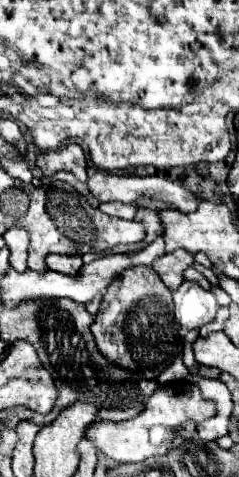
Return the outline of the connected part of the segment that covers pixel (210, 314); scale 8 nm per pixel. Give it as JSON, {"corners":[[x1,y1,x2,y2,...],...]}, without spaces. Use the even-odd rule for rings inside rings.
{"corners":[[183,282,175,292,175,318,183,330,201,328,203,324,215,318,219,308,215,296,209,290,203,290,197,282]]}

